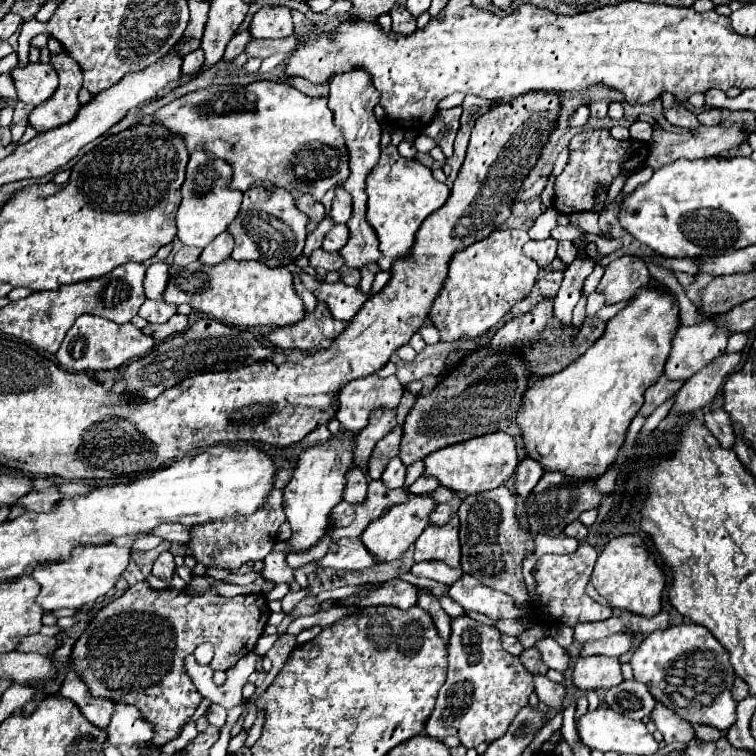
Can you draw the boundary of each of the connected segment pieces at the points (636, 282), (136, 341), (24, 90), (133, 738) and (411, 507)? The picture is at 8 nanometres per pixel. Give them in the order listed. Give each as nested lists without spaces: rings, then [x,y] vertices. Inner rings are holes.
[[[624,255],[604,269],[604,277],[598,285],[598,293],[604,293],[608,297],[608,305],[626,301],[636,295],[638,289],[646,287],[650,283],[650,273],[644,261],[638,257]]]
[[[84,315],[84,317],[78,317],[72,329],[66,333],[60,345],[60,351],[56,353],[56,359],[68,371],[100,371],[100,369],[116,369],[128,359],[144,357],[150,353],[152,347],[154,347],[154,339],[144,335],[132,323],[116,325],[102,317]]]
[[[30,63],[24,69],[14,69],[12,79],[20,101],[34,107],[48,101],[58,87],[58,75],[50,63]]]
[[[116,705],[116,717],[108,725],[108,741],[112,745],[142,745],[154,737],[152,723],[148,723],[138,709],[130,705]]]
[[[420,495],[420,497],[412,497],[408,499],[406,503],[400,503],[400,505],[394,505],[384,517],[372,521],[372,525],[368,525],[368,529],[364,529],[362,533],[362,543],[366,545],[366,549],[376,557],[378,563],[388,563],[388,561],[394,561],[398,559],[422,533],[422,529],[428,525],[428,517],[430,517],[430,511],[434,509],[434,501],[426,495]]]

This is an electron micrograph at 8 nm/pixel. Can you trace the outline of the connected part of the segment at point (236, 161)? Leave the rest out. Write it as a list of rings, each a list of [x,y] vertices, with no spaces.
[[[254,81],[244,87],[220,85],[220,87],[194,91],[158,109],[156,123],[162,123],[174,133],[180,133],[180,137],[184,137],[188,145],[188,151],[192,151],[198,143],[202,143],[208,149],[208,153],[232,163],[234,167],[232,189],[238,191],[248,191],[254,181],[266,179],[276,187],[290,191],[294,199],[300,199],[300,195],[310,193],[320,201],[328,189],[344,183],[350,175],[344,135],[342,129],[334,125],[334,115],[328,109],[328,99],[304,95],[302,91],[294,89],[288,83]]]

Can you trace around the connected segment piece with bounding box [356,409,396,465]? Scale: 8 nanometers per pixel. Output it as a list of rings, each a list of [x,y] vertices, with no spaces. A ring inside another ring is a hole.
[[[374,409],[368,425],[356,435],[356,463],[366,465],[374,445],[396,427],[396,409]]]

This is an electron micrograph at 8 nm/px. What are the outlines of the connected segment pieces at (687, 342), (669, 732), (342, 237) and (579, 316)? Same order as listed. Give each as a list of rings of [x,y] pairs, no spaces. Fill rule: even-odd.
[[[704,319],[696,325],[680,325],[666,361],[668,377],[688,379],[692,373],[704,369],[708,361],[726,351],[728,337],[730,331],[726,327],[718,327],[710,319]]]
[[[656,705],[656,709],[652,711],[652,721],[656,723],[658,731],[664,735],[664,743],[672,743],[672,741],[680,741],[680,743],[690,743],[696,737],[694,727],[676,717],[676,713],[672,713],[670,709],[664,709],[664,705]]]
[[[334,225],[326,235],[322,249],[324,251],[340,251],[348,241],[348,227],[346,225]]]
[[[582,296],[573,310],[572,325],[576,330],[579,329],[579,326],[583,323],[584,316],[586,315],[585,302],[587,302],[587,297]]]

